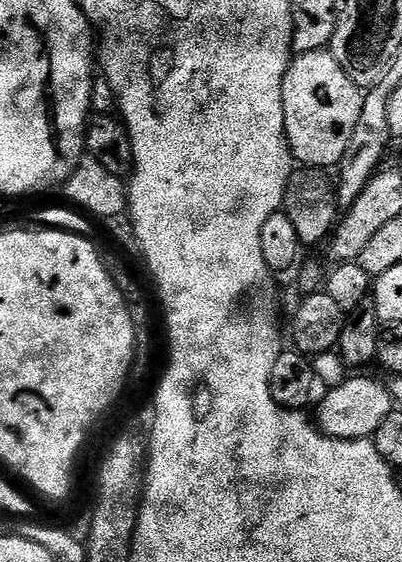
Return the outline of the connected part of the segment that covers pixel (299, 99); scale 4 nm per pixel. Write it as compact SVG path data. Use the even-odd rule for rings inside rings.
M330 49L314 50L292 57L283 81L283 111L287 143L291 145L294 161L307 168L338 167L349 148L349 140L353 140L353 128L357 128L357 120L361 120L363 95L364 91L347 75L345 68L337 64Z

